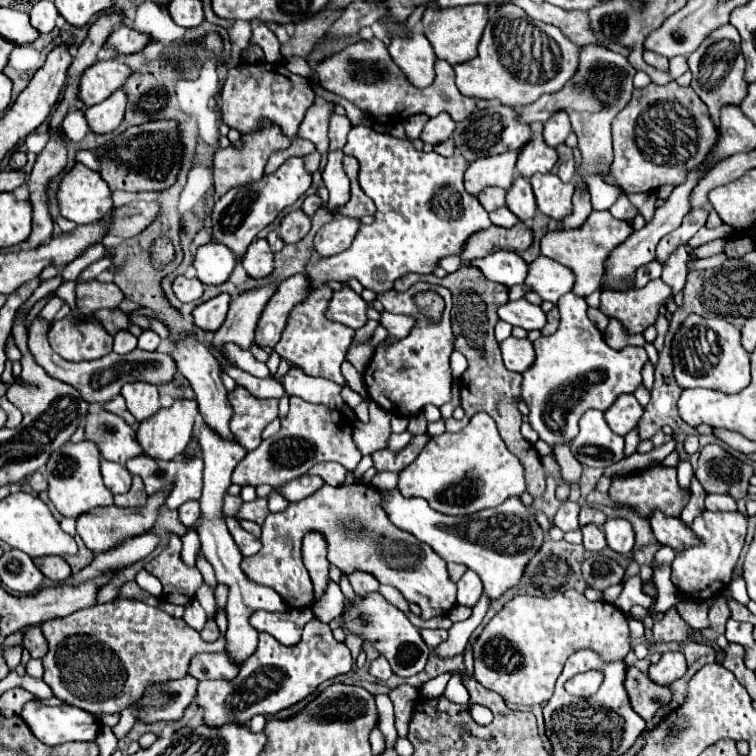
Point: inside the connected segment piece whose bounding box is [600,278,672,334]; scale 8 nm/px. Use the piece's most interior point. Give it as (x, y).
(635, 310)

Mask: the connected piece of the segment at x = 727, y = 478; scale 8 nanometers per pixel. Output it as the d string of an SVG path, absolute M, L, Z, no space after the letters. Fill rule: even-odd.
M718 444L702 448L696 478L708 494L728 494L734 500L746 498L754 470L750 464L736 460Z

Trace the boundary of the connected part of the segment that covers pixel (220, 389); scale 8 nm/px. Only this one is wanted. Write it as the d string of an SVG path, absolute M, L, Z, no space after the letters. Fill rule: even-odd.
M194 336L182 338L180 342L176 342L174 350L172 350L172 358L178 366L178 370L188 378L188 382L192 384L194 392L196 392L196 400L200 406L200 414L204 418L204 422L208 422L212 426L214 432L218 432L220 438L234 441L232 430L230 430L230 418L232 418L232 406L228 402L228 392L220 380L219 362L210 354L210 348L196 342Z

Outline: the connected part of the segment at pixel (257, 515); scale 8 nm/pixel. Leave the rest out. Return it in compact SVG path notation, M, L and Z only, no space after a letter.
M268 496L266 498L256 498L254 502L246 502L240 506L238 514L234 516L236 520L252 520L256 524L264 524L264 518L268 516Z

